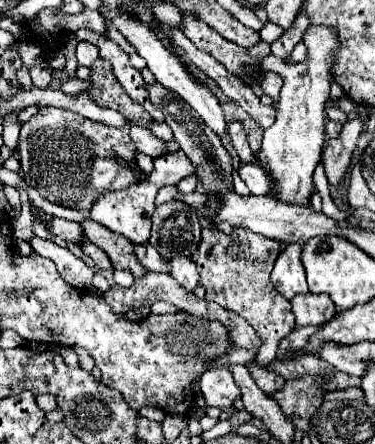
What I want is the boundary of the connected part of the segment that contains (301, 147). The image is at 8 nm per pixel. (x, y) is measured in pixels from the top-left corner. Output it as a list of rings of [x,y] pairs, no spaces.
[[[311,25],[305,31],[303,43],[307,47],[307,59],[295,65],[285,65],[284,61],[269,55],[263,59],[262,69],[264,71],[275,71],[283,77],[283,87],[281,87],[281,99],[275,105],[277,117],[275,123],[265,129],[261,151],[259,151],[259,163],[269,171],[269,175],[275,181],[275,189],[279,189],[281,201],[295,201],[299,205],[309,203],[309,195],[313,193],[313,171],[317,163],[321,161],[321,151],[323,151],[323,141],[325,141],[325,105],[329,101],[329,87],[333,83],[333,67],[335,67],[335,53],[341,49],[339,35],[333,27],[325,25]]]

